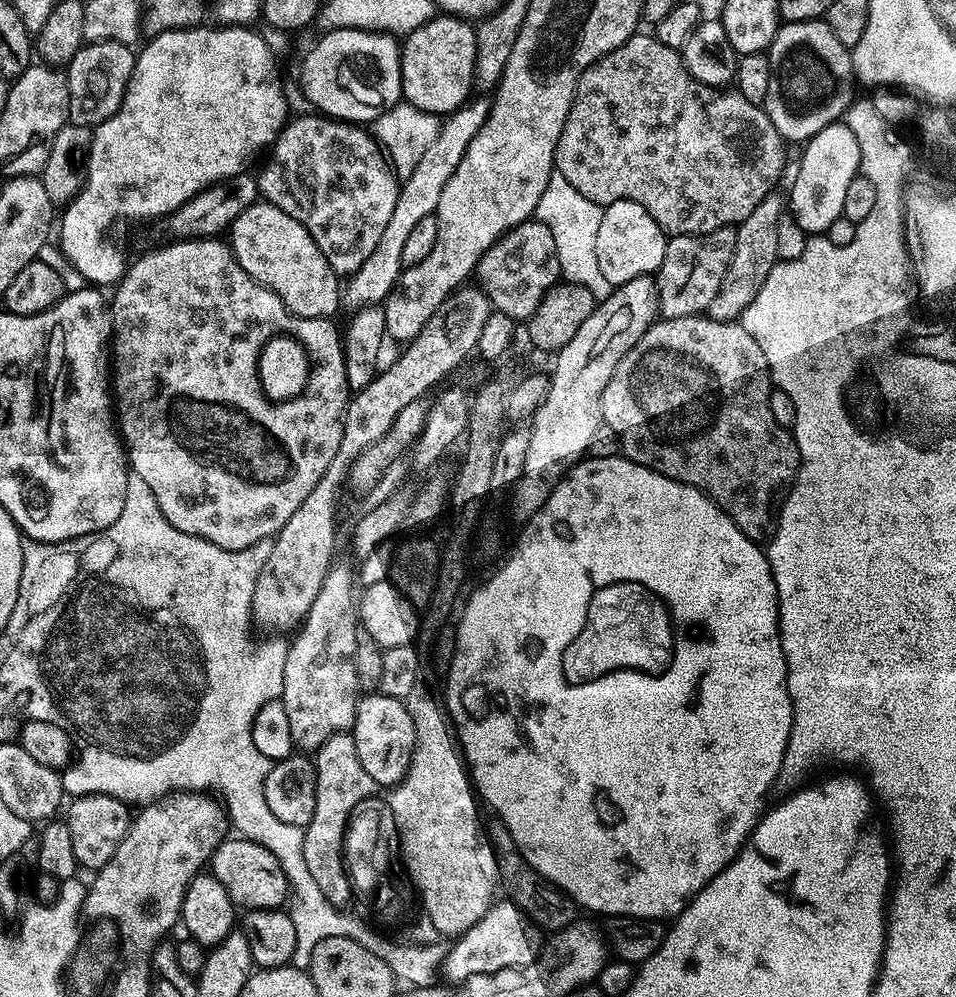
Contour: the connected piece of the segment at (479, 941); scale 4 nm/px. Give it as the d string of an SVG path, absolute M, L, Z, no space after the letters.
M507 898L500 899L497 899L492 907L486 910L486 914L482 914L482 918L477 924L470 926L470 930L466 930L458 937L455 943L453 943L456 945L452 949L450 947L447 949L442 972L445 977L448 975L452 979L449 981L468 980L472 976L490 974L503 968L525 968L527 964L533 964L536 957L539 956L542 947L541 929L532 923L531 918L518 905L513 904Z

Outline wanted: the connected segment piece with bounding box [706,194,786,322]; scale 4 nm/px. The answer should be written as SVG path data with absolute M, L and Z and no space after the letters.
M779 195L767 196L736 228L736 245L730 266L726 270L726 278L714 294L714 302L710 302L707 315L718 322L736 322L743 317L746 306L754 302L754 294L766 282L770 270L778 263L778 218L785 215L786 204L778 198Z

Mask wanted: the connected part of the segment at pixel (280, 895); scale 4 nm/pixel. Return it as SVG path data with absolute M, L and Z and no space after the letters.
M226 838L212 854L210 875L218 878L231 898L232 903L240 910L255 910L258 908L279 909L280 904L289 899L290 889L288 879L274 854L253 840L243 838Z

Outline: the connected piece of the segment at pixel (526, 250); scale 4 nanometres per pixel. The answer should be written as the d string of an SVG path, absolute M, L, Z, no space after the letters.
M535 218L525 220L505 232L486 254L482 254L474 276L480 279L478 287L495 311L506 314L511 320L527 322L534 310L538 310L538 302L542 302L544 295L561 279L554 234Z

